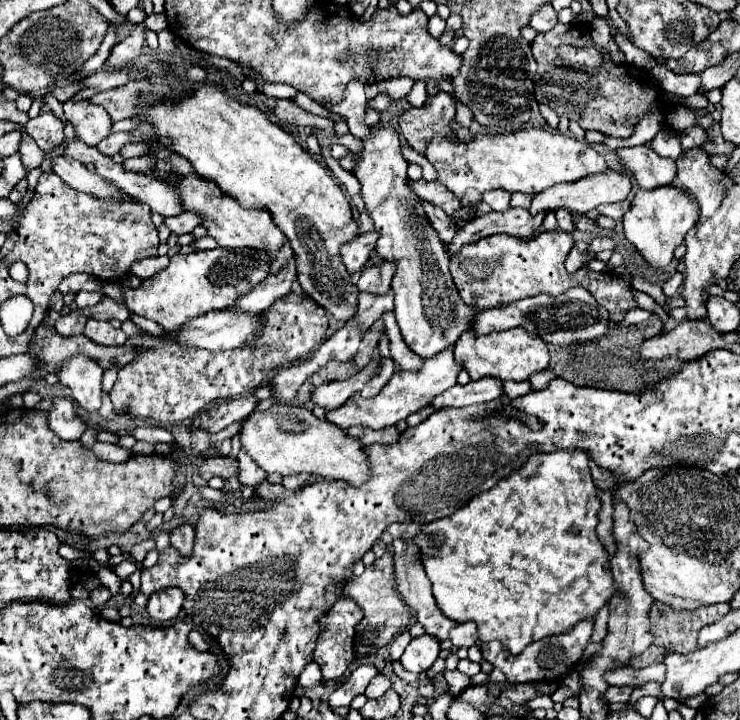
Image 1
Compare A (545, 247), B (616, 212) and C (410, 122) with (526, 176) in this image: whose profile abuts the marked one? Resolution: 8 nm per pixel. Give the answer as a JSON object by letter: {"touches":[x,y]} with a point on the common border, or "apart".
{"A":"apart","B":"apart","C":{"touches":[440,135]}}

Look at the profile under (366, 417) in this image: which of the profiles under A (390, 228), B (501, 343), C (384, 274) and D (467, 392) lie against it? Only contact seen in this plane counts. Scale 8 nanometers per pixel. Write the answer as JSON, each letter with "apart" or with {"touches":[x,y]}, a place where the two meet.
{"A":{"touches":[437,353]},"B":{"touches":[455,359]},"C":"apart","D":{"touches":[442,392]}}

